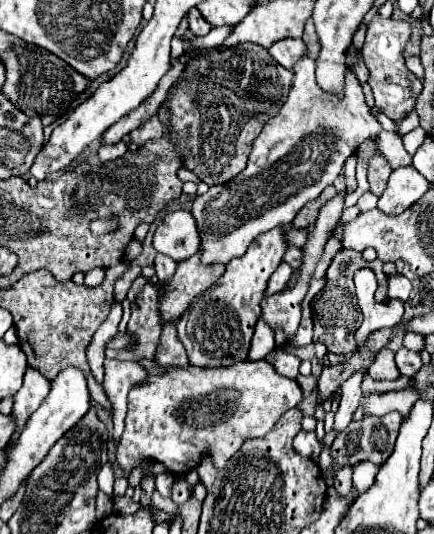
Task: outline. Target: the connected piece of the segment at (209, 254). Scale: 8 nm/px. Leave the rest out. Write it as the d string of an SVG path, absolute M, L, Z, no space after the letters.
M304 55L294 65L294 83L284 107L254 139L246 169L228 183L214 185L194 199L192 215L202 239L202 263L228 263L244 255L260 233L276 225L290 225L308 201L334 183L346 159L372 135L378 137L378 149L392 169L412 163L412 155L404 149L402 139L384 131L372 117L364 101L362 83L352 69L346 69L342 97L336 97L320 89L316 83L316 59Z

